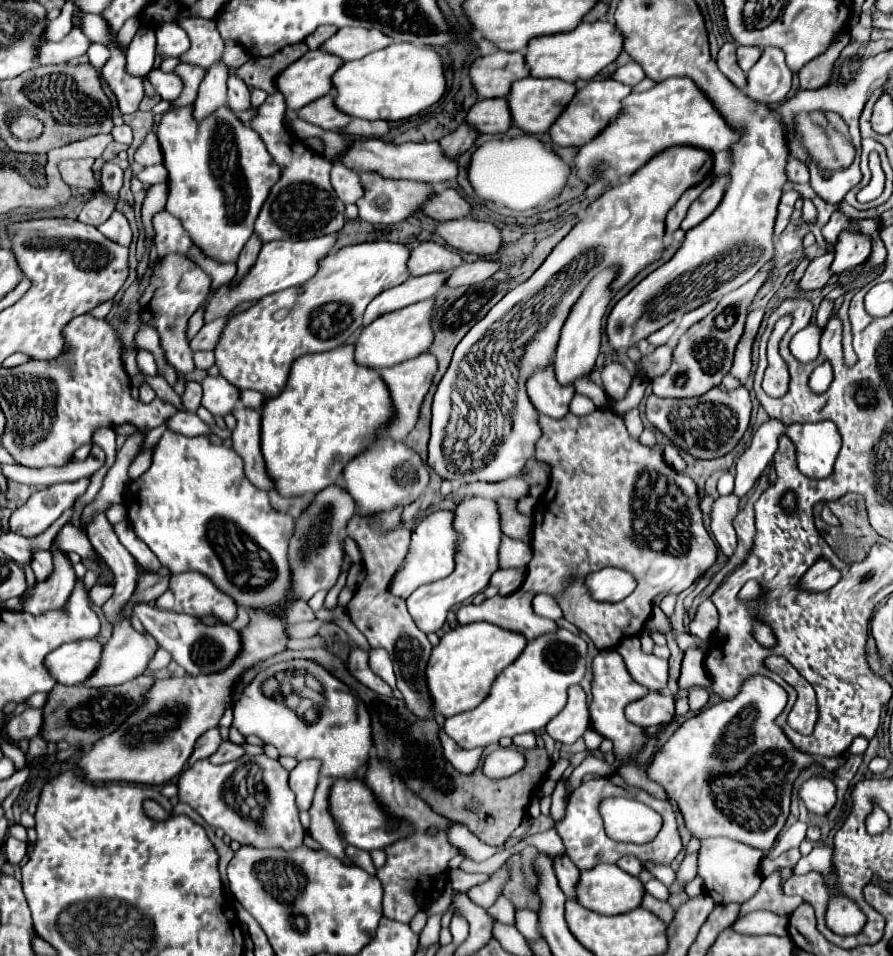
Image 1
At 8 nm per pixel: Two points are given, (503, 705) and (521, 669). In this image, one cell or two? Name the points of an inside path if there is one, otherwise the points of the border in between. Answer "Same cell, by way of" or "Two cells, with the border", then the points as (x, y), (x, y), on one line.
Same cell, by way of (518, 701)

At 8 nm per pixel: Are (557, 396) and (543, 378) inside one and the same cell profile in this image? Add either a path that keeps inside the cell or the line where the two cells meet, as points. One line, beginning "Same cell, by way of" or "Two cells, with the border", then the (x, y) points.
Same cell, by way of (550, 387)

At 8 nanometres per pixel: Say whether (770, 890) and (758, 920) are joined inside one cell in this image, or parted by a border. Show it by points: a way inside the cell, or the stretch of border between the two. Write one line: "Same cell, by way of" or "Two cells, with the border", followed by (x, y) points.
Two cells, with the border (740, 918), (743, 918), (745, 915), (748, 915), (753, 911), (760, 910), (770, 911), (771, 913), (777, 915), (788, 916)

